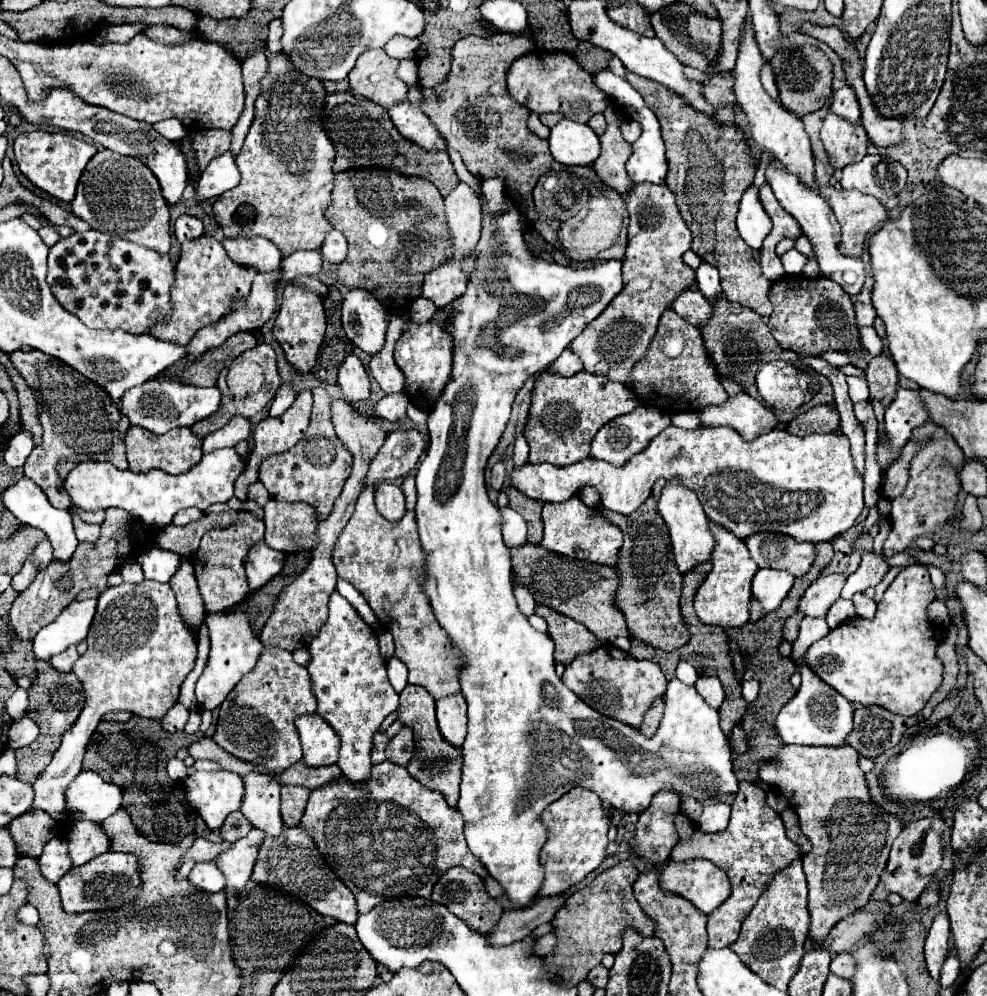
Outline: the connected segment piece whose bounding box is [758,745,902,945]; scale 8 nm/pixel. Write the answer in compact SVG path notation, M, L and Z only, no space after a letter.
M782 745L774 759L768 759L760 767L760 779L778 789L800 819L802 833L810 839L812 851L802 857L806 881L808 881L808 909L812 915L810 937L816 945L828 935L828 931L846 915L854 913L868 903L888 859L892 841L902 831L900 821L886 811L878 809L868 795L864 773L858 767L858 751L848 745L840 747L810 747L810 745Z

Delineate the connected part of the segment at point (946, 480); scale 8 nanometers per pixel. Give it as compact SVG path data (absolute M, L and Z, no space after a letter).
M928 421L922 427L914 429L910 443L920 445L916 457L910 461L910 481L906 491L892 501L890 521L892 531L882 545L884 557L892 557L912 545L912 541L926 533L936 533L942 529L948 517L956 515L956 493L960 491L960 479L956 471L964 463L962 449L954 443L954 437L946 433L946 429Z

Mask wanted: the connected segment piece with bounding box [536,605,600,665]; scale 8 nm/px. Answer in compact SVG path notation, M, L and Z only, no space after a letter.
M538 605L536 615L544 617L548 623L548 635L556 643L556 651L554 651L556 663L570 665L570 661L578 653L600 647L600 641L582 623L578 623L546 605Z

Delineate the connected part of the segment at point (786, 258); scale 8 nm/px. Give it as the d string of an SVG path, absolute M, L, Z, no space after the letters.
M796 249L786 251L786 253L780 257L780 261L782 261L782 265L784 265L784 269L786 269L788 275L798 275L798 273L802 273L804 265L808 263L808 259L806 259L802 253L798 253Z

